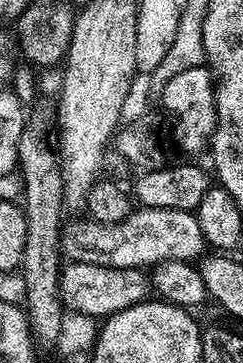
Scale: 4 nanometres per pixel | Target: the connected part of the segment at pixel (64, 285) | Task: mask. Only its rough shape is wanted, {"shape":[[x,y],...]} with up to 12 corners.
{"shape":[[70,261],[66,311],[104,320],[150,297],[144,269]]}

